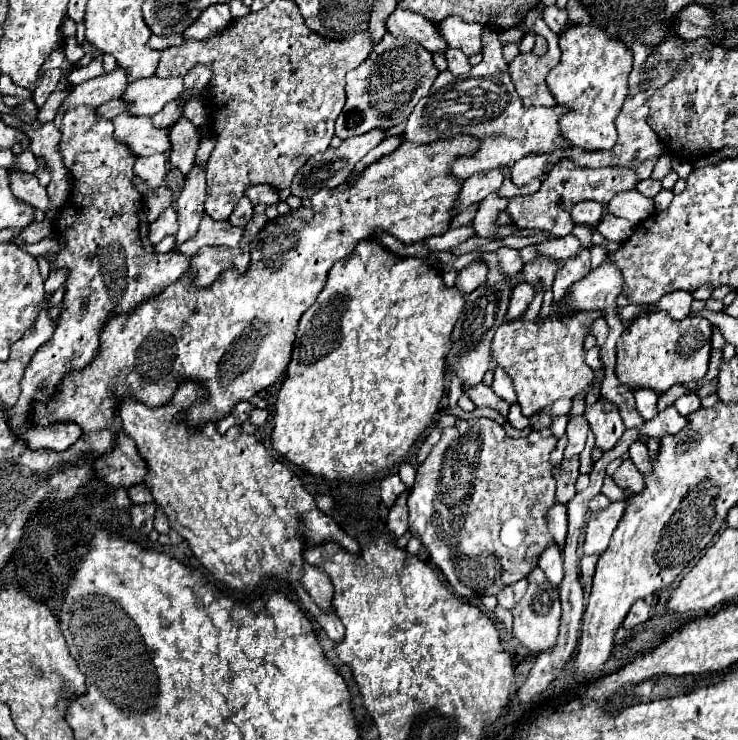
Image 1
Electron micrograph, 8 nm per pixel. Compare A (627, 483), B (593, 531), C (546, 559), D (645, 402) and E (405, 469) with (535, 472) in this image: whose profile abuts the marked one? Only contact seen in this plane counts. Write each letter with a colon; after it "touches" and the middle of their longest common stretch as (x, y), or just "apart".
A: apart
B: apart
C: touches (543, 551)
D: apart
E: touches (414, 480)

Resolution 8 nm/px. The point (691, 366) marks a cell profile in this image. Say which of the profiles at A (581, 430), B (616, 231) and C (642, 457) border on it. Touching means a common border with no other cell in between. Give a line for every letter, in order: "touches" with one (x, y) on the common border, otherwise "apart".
A: apart
B: apart
C: apart

